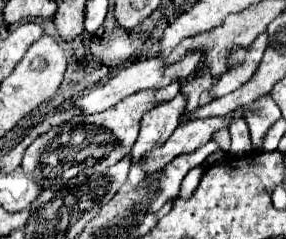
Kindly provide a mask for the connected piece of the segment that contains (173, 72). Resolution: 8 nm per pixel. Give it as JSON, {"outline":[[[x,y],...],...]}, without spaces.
{"outline":[[[193,50],[193,52],[187,52],[179,62],[173,62],[173,64],[167,64],[167,62],[165,62],[165,56],[157,56],[157,58],[147,58],[147,60],[135,62],[135,64],[131,64],[131,66],[119,70],[119,72],[117,72],[113,78],[109,78],[103,86],[99,86],[99,88],[87,92],[83,98],[79,98],[79,100],[75,102],[75,106],[81,108],[85,114],[95,114],[95,112],[103,112],[103,110],[107,110],[107,108],[115,106],[117,102],[121,102],[123,98],[127,98],[127,96],[131,96],[131,94],[135,94],[135,92],[139,92],[139,90],[165,88],[165,86],[169,86],[173,80],[187,78],[187,76],[195,70],[195,66],[199,64],[201,56],[203,56],[201,52],[195,52],[195,50]]]}

